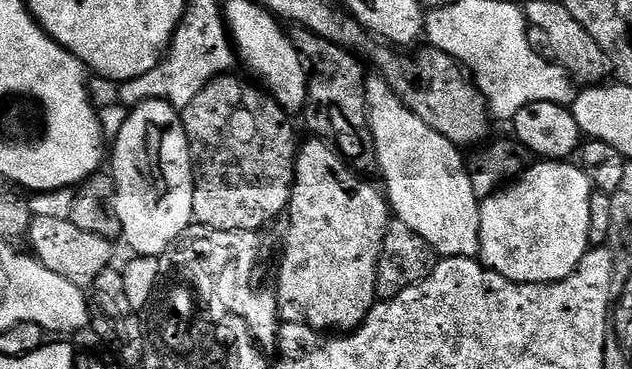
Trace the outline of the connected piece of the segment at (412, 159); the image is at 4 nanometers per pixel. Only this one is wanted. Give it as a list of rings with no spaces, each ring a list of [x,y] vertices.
[[[366,77],[365,99],[369,109],[375,166],[378,171],[381,169],[381,178],[385,181],[383,190],[396,221],[407,224],[411,232],[419,232],[419,236],[423,236],[423,240],[427,240],[441,258],[477,258],[481,253],[481,202],[475,196],[475,188],[471,188],[462,151],[447,140],[447,136],[439,136],[435,128],[427,128],[427,124],[423,124],[411,108],[404,106],[384,78]]]

